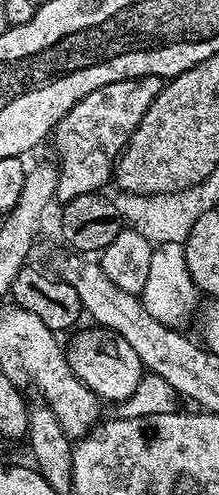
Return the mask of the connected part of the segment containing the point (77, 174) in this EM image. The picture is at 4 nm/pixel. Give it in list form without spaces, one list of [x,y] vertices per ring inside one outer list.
[[[142,75],[140,79],[101,85],[101,89],[93,89],[93,93],[77,101],[67,116],[59,120],[53,132],[55,151],[59,154],[59,176],[55,190],[55,199],[59,203],[65,204],[73,201],[73,197],[102,192],[103,186],[112,182],[115,160],[127,146],[141,117],[145,117],[149,105],[159,96],[163,85],[164,80],[157,75]]]

